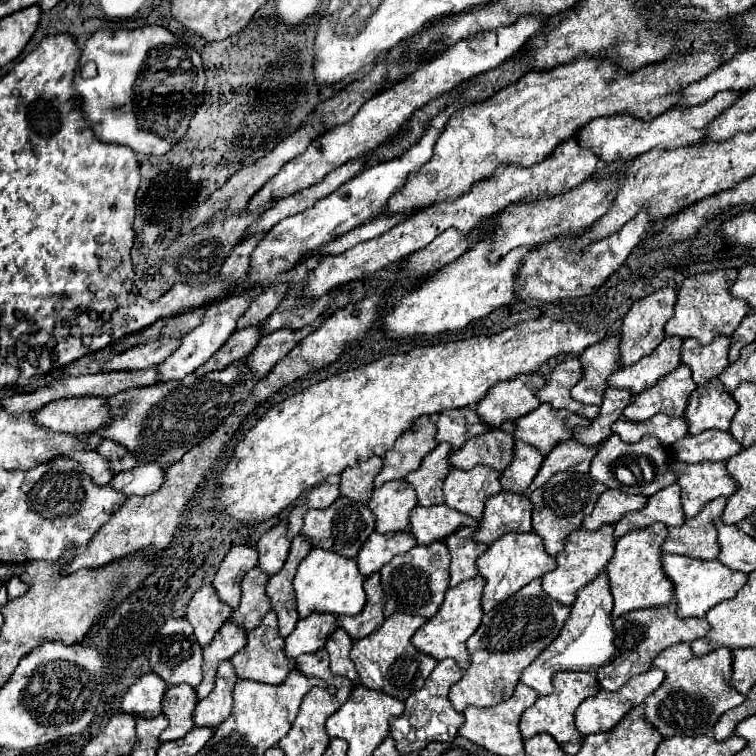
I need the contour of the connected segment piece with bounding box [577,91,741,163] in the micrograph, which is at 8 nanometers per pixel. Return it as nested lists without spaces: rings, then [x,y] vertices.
[[[721,91],[717,93],[713,99],[705,101],[703,105],[695,105],[695,107],[687,107],[687,109],[669,109],[653,119],[635,119],[631,115],[613,115],[613,117],[599,117],[595,121],[591,121],[589,125],[581,127],[577,133],[581,133],[581,141],[585,141],[585,145],[589,145],[589,149],[593,149],[603,163],[609,161],[631,161],[633,157],[657,147],[657,149],[679,149],[679,147],[687,147],[687,145],[695,145],[705,137],[705,127],[713,121],[713,117],[717,117],[725,107],[733,105],[735,99],[741,93],[733,93],[733,91]]]

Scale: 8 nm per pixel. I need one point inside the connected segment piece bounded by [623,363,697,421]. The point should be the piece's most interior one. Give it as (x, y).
(670, 394)

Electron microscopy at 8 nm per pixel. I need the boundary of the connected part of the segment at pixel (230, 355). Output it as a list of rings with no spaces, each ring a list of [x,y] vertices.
[[[245,327],[233,333],[233,337],[229,337],[229,341],[201,369],[197,369],[195,375],[203,377],[205,373],[225,369],[225,365],[231,365],[233,361],[245,359],[253,351],[253,347],[259,343],[259,339],[261,339],[259,327]]]

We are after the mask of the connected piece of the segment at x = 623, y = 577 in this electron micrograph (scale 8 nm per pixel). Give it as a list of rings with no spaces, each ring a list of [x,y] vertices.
[[[655,523],[651,527],[631,531],[617,541],[615,555],[607,563],[605,571],[611,581],[611,593],[615,599],[615,607],[611,617],[617,619],[619,615],[635,609],[645,609],[649,605],[665,605],[673,599],[673,583],[665,577],[661,569],[661,543],[667,537],[667,527],[663,523]]]

